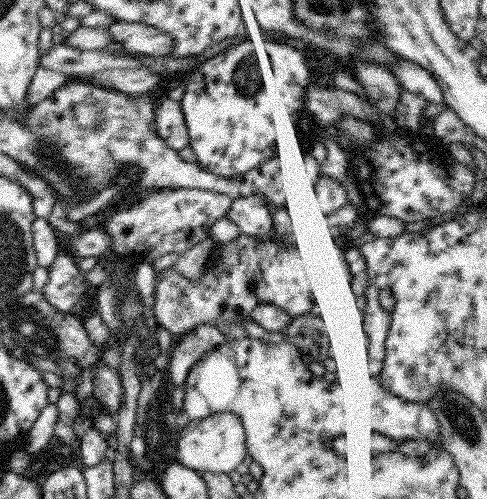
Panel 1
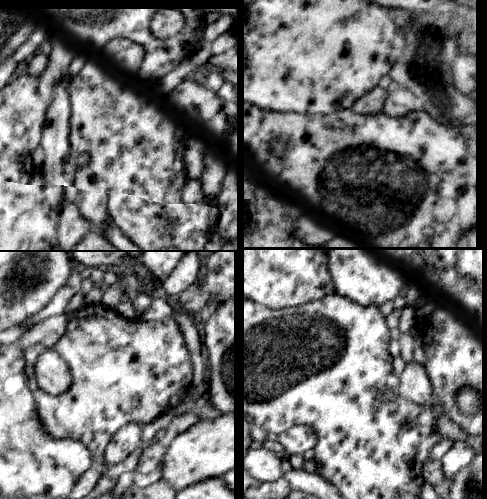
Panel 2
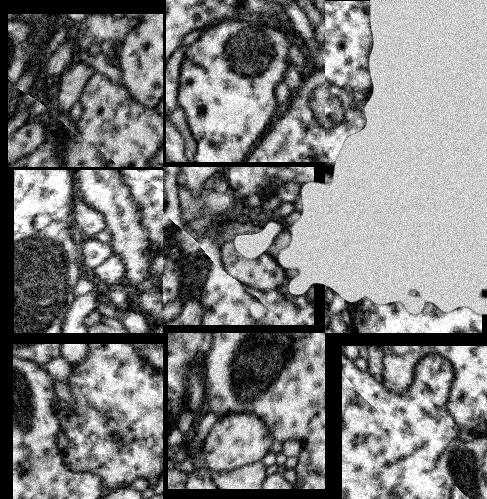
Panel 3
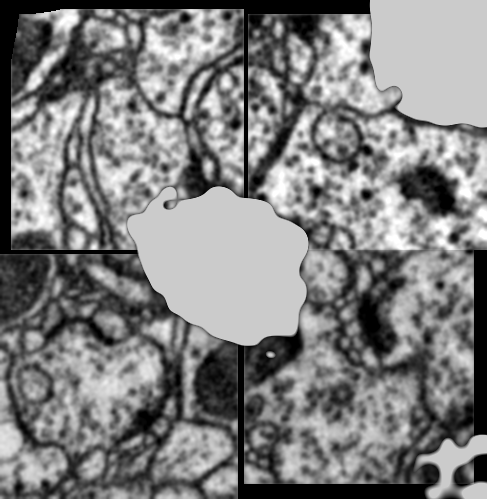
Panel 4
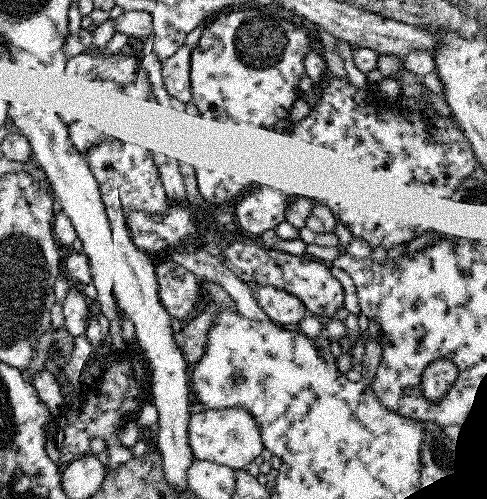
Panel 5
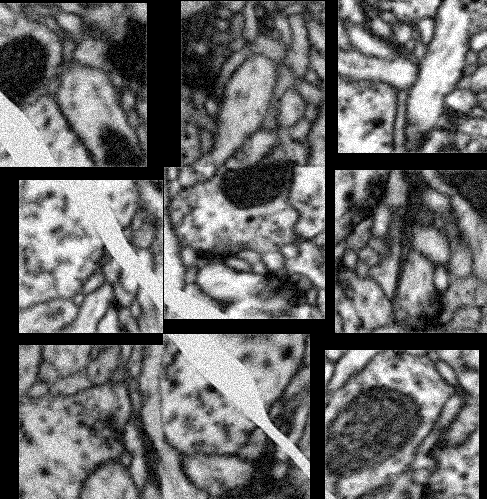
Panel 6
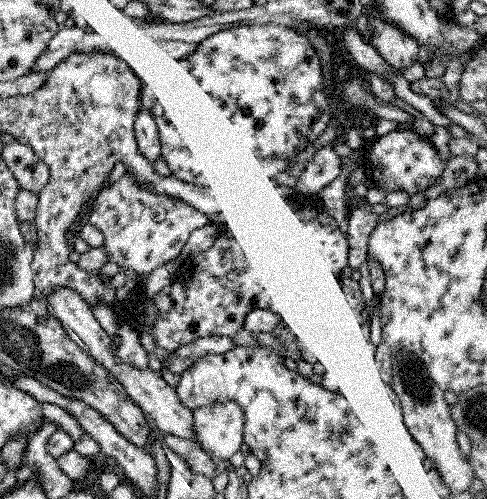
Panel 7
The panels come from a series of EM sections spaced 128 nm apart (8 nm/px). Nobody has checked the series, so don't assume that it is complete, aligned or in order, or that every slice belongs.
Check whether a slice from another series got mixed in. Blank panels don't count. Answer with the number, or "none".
none

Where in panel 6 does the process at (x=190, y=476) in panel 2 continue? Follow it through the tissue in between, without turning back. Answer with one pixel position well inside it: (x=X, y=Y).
(x=244, y=99)

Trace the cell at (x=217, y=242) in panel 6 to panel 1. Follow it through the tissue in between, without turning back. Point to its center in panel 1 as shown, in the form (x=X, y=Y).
(x=244, y=273)

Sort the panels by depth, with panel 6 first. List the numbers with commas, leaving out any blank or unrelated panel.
6, 7, 1, 5, 3, 4, 2

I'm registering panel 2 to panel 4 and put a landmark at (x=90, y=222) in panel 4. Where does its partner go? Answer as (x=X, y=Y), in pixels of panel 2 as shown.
(x=101, y=211)

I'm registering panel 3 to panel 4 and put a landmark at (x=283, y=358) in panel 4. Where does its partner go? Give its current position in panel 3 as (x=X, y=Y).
(x=309, y=358)

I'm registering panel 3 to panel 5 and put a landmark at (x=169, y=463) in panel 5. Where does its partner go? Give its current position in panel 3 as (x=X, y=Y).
(x=195, y=476)

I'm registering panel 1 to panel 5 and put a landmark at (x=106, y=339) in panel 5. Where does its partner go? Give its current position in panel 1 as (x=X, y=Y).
(x=86, y=346)

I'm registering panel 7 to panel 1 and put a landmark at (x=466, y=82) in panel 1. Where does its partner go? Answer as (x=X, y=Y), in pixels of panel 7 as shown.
(x=456, y=63)

